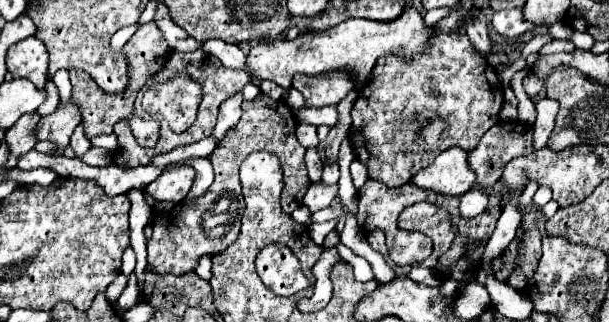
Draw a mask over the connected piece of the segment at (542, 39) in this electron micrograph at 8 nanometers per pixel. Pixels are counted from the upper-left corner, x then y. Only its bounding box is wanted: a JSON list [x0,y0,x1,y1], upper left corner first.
[521,34,553,58]

